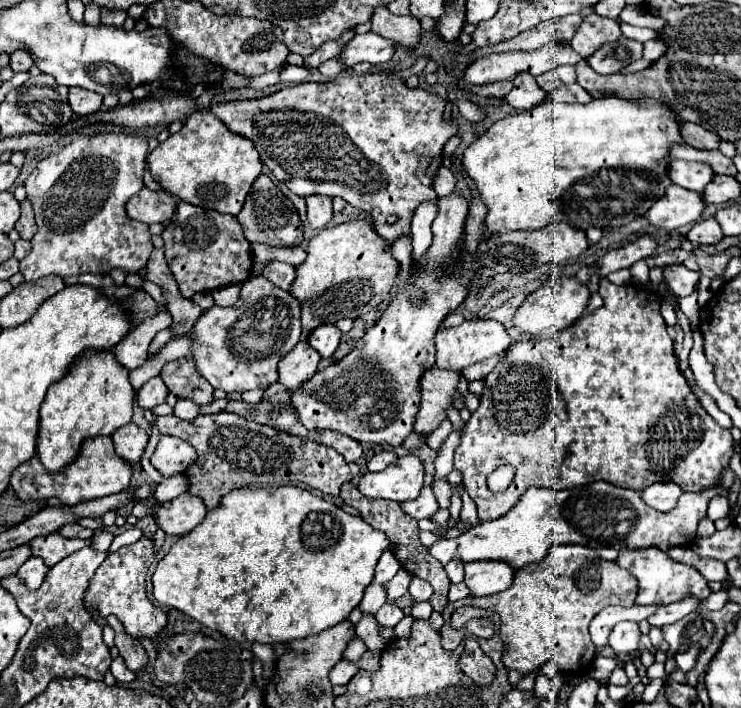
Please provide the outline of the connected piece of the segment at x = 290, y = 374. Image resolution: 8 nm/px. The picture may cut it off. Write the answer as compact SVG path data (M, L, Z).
M300 341L282 361L278 363L278 381L288 389L296 391L302 383L310 381L318 369L320 357L316 349L310 349L308 341Z

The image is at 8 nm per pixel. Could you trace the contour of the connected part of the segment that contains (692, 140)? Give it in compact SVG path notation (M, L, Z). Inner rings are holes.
M682 123L682 139L694 147L694 149L718 149L720 145L720 137L712 131L706 131L704 127L698 125L690 125L690 123Z

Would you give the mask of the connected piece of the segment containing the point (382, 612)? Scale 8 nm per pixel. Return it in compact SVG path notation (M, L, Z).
M386 603L378 609L378 613L374 617L376 617L378 625L382 625L382 627L396 627L396 623L404 617L404 613L394 603Z

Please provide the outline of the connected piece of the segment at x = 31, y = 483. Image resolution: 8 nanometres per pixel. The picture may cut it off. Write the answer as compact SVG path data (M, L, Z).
M94 437L82 445L78 461L70 463L62 473L42 471L42 463L38 461L38 457L34 457L14 471L10 483L22 501L30 501L30 495L60 495L56 499L60 499L64 505L78 505L82 501L114 495L122 489L128 489L132 481L132 471L132 465L116 455L110 437Z

